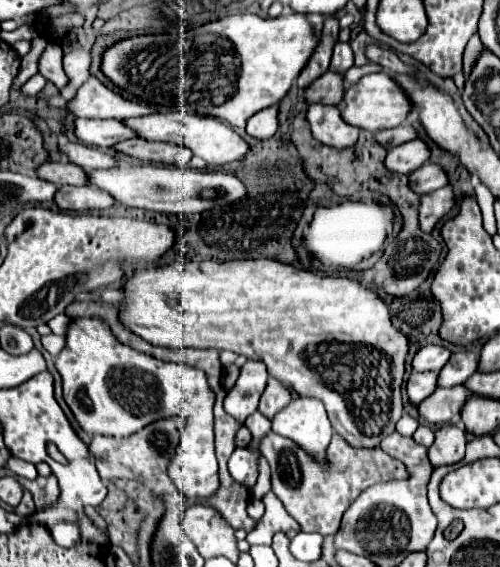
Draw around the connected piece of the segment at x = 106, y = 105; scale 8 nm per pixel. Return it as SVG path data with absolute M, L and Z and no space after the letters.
M90 77L78 89L78 93L64 103L62 109L76 117L88 117L88 119L126 119L152 113L148 105L124 99L122 95L102 85L96 77Z

